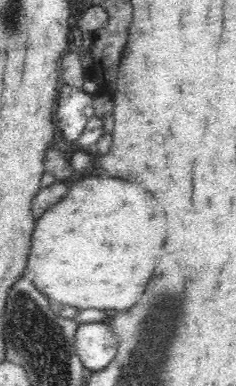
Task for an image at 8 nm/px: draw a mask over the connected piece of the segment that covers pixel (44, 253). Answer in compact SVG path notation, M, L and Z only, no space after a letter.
M86 176L70 182L64 197L35 221L24 275L43 295L54 297L54 301L62 305L76 309L132 309L154 273L156 255L160 255L166 237L164 211L152 205L148 197L150 193L146 193L140 185L112 177Z

